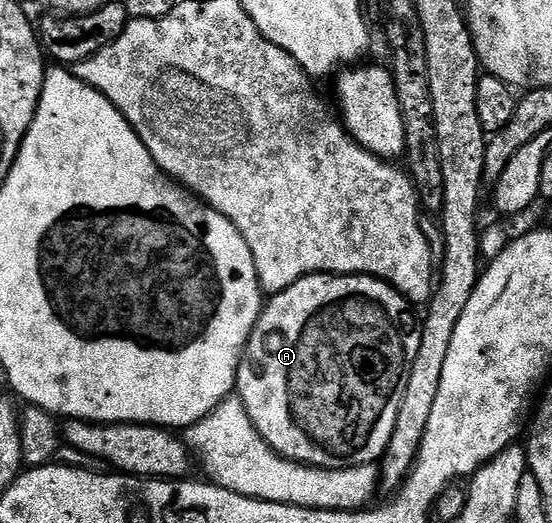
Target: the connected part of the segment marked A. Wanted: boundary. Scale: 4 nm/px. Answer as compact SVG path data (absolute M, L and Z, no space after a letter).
M318 274L316 276L305 276L299 282L295 282L287 290L270 295L267 303L261 309L261 317L258 318L256 326L253 327L251 338L245 344L245 353L241 356L241 365L237 371L236 395L241 397L243 406L261 437L275 450L278 456L285 460L294 460L297 464L307 464L311 468L358 468L364 464L377 464L382 454L387 450L387 442L391 442L391 434L395 430L395 418L399 414L399 402L403 402L403 390L407 386L407 374L411 374L411 362L415 362L415 354L419 354L419 338L421 329L418 317L413 317L414 309L408 300L397 291L396 288L386 284L384 280L376 280L374 276L359 276L356 274Z

